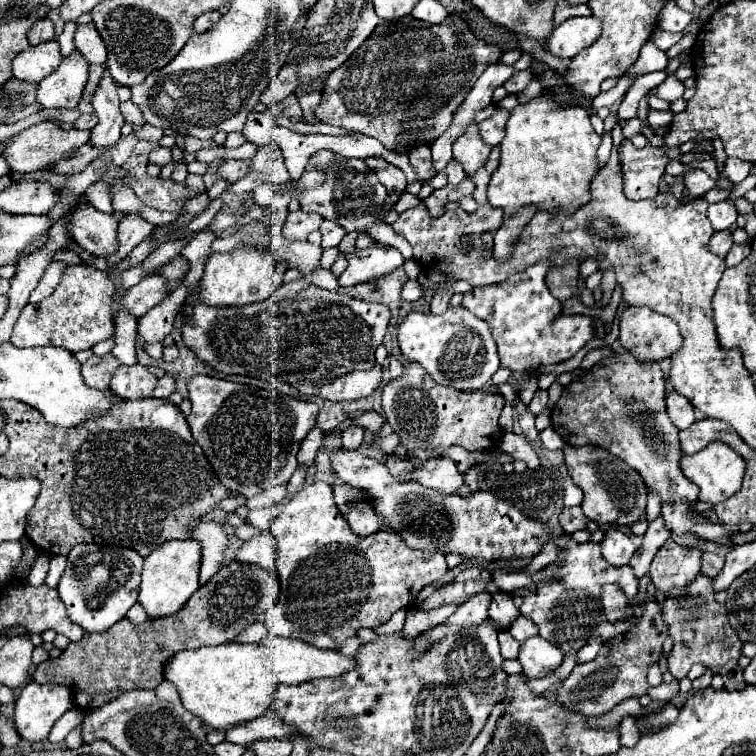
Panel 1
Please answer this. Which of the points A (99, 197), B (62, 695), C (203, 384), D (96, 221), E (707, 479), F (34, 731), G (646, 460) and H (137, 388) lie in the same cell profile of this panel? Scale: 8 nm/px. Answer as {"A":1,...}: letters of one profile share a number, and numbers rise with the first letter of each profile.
{"A":1,"B":2,"C":3,"D":4,"E":5,"F":2,"G":6,"H":7}

